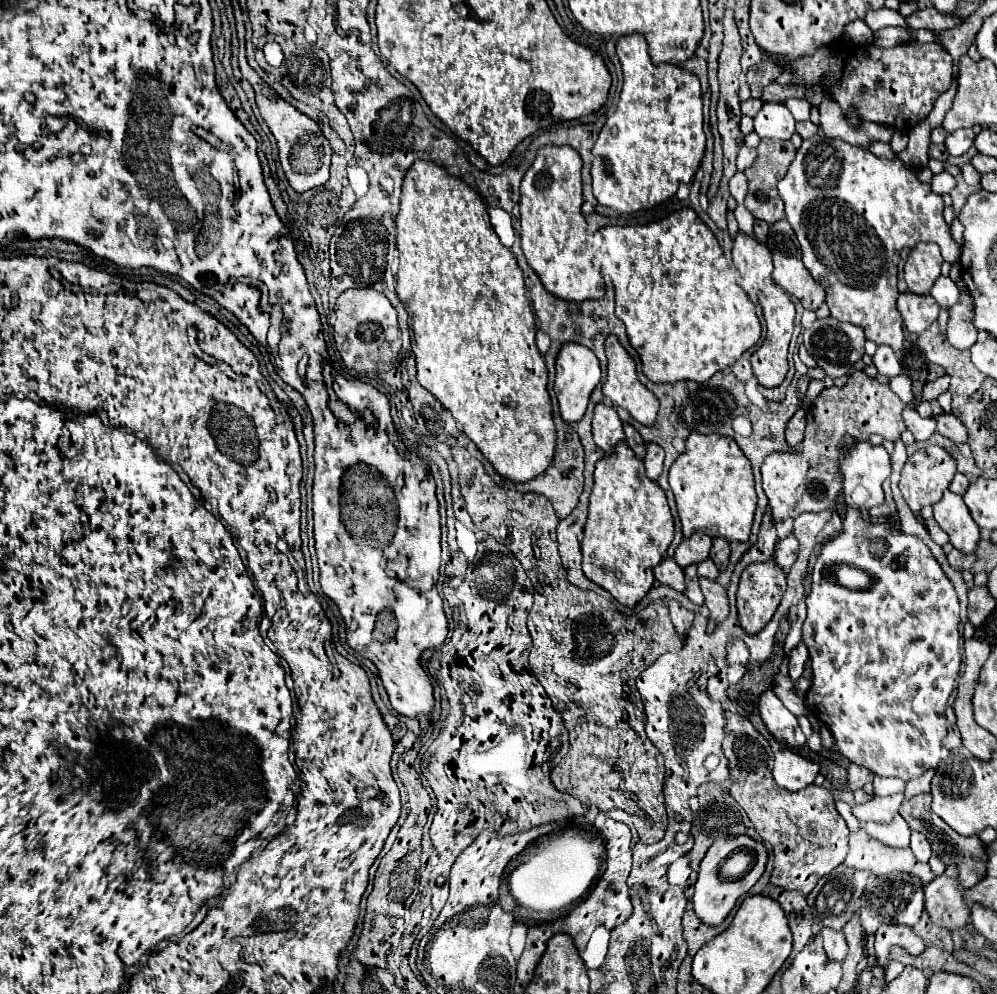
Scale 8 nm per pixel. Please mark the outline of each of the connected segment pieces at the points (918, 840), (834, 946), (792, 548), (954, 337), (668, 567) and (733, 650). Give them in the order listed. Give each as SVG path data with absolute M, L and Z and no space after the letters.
M912 831L912 837L910 837L910 849L912 849L912 853L916 855L918 861L928 863L930 855L932 855L932 849L930 849L930 843L928 843L928 839L926 839L924 833Z
M822 929L820 935L824 939L824 951L826 951L828 959L844 961L846 953L848 953L848 945L844 941L844 935L840 931L834 931L834 929Z
M790 533L786 539L780 539L780 541L778 541L776 551L774 551L774 559L776 559L776 563L788 573L788 569L790 569L792 563L796 561L796 555L798 555L798 541L796 541L796 537Z
M968 291L960 295L960 301L954 307L950 307L948 313L948 341L958 349L970 349L976 343L978 331L972 325L972 297L968 295Z
M666 557L654 567L654 577L660 585L668 585L674 591L684 591L686 583L684 583L684 573L682 571L684 569L680 565L676 565L674 559Z
M730 639L728 641L728 665L734 665L734 663L742 663L746 665L748 663L748 647L742 639Z

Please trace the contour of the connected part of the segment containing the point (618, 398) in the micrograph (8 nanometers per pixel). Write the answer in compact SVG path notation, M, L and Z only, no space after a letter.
M608 337L606 341L606 357L608 375L606 383L602 385L604 397L626 409L638 423L652 425L658 413L658 399L638 381L634 359L626 353L616 337Z

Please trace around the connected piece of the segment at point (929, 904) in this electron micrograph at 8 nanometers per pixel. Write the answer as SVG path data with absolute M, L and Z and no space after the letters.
M938 875L924 885L926 913L936 925L946 929L960 929L968 923L970 911L964 905L962 885L958 879L948 875Z

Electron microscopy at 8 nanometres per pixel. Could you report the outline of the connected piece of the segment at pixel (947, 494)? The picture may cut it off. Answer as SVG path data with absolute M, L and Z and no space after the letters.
M944 491L942 499L932 507L934 507L936 523L948 533L952 545L960 553L966 553L966 555L974 553L976 543L980 541L980 529L972 521L962 497L952 491Z

